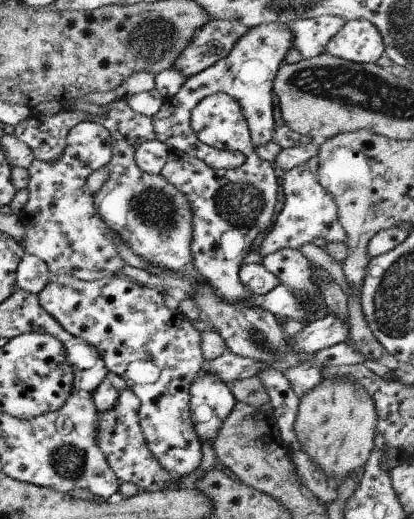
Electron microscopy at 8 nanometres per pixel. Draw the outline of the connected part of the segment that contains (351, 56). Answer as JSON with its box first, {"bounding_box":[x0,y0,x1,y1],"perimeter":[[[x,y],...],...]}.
{"bounding_box":[323,19,383,64],"perimeter":[[[364,19],[346,20],[323,49],[323,53],[359,64],[375,63],[383,51],[380,33]]]}

